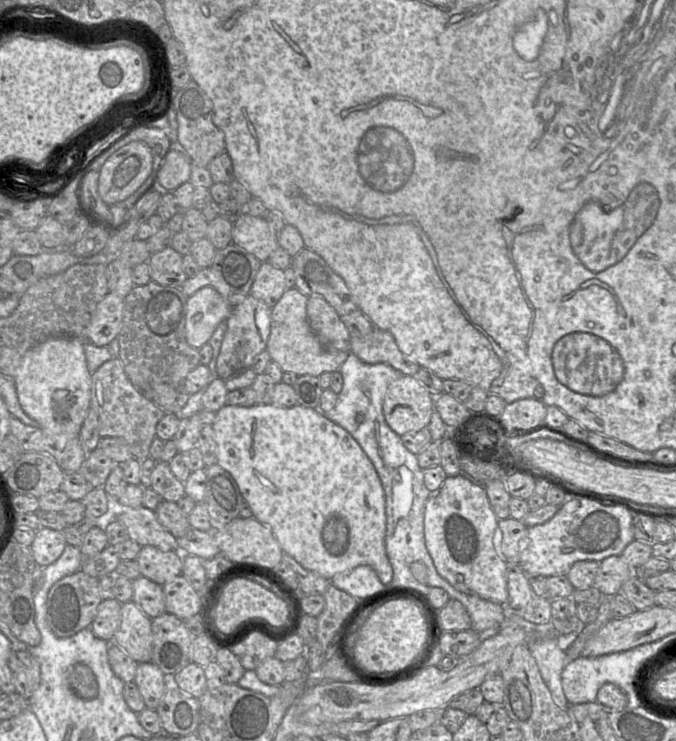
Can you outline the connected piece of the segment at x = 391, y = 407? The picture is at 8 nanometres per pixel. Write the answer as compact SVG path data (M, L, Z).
M402 375L387 388L383 414L388 426L399 436L427 428L435 396L415 376Z

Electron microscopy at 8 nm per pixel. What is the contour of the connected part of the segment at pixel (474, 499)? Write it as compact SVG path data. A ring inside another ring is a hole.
M464 475L447 477L440 489L432 493L426 502L424 535L426 548L437 572L455 589L507 606L507 562L502 559L501 532L498 528L498 521L482 485L472 482Z

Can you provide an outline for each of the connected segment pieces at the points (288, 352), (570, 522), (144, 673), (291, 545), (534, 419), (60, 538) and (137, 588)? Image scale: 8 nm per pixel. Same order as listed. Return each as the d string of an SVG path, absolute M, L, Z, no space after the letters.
M296 287L285 290L278 303L272 307L271 330L266 350L283 372L292 372L298 376L320 376L325 372L338 371L351 352L331 352L321 344L308 320L308 298Z
M566 498L550 520L528 527L518 564L526 574L539 574L548 578L567 576L571 566L577 561L600 563L610 556L620 556L634 540L633 516L623 506L605 506L592 500Z
M139 663L133 681L140 692L146 708L156 709L165 693L164 673L152 663Z
M226 404L216 412L212 423L216 443L216 462L235 479L240 493L252 512L253 517L269 526L282 551L292 556L304 568L331 580L334 575L350 571L358 566L370 566L383 584L389 584L393 578L393 569L386 553L386 503L385 494L378 473L359 443L344 428L326 418L322 411L306 408L299 404L282 408L272 404L256 404L250 407Z
M524 398L507 404L499 416L509 429L527 429L548 425L545 423L547 406L541 401Z
M39 528L35 532L30 550L39 567L44 568L52 564L62 555L67 546L62 532L50 528Z
M144 576L133 580L132 601L151 619L166 613L163 586Z

